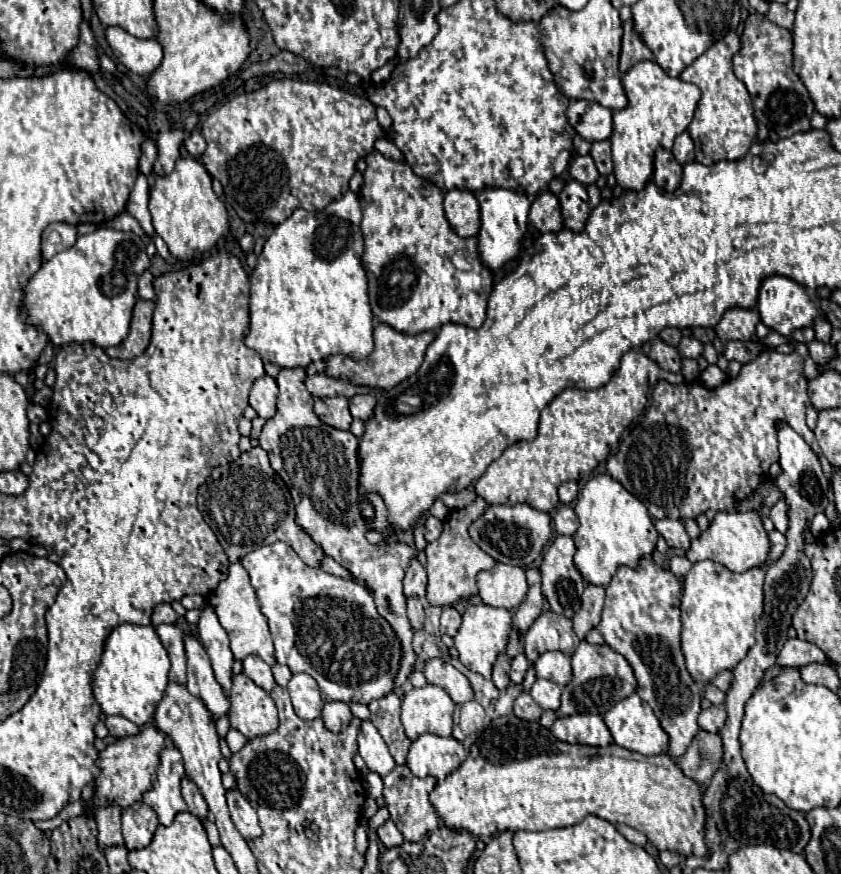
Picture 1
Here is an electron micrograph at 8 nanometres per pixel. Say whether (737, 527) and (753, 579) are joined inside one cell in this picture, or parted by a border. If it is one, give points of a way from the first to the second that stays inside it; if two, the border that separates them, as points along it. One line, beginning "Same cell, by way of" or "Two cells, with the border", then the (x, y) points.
Two cells, with the border (692, 563), (713, 560), (732, 572), (746, 572), (746, 570), (761, 566), (767, 560), (769, 554), (768, 533)

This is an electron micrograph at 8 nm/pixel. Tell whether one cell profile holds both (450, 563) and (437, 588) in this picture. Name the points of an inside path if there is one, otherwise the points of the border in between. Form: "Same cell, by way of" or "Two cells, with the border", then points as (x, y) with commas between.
Same cell, by way of (436, 574)

